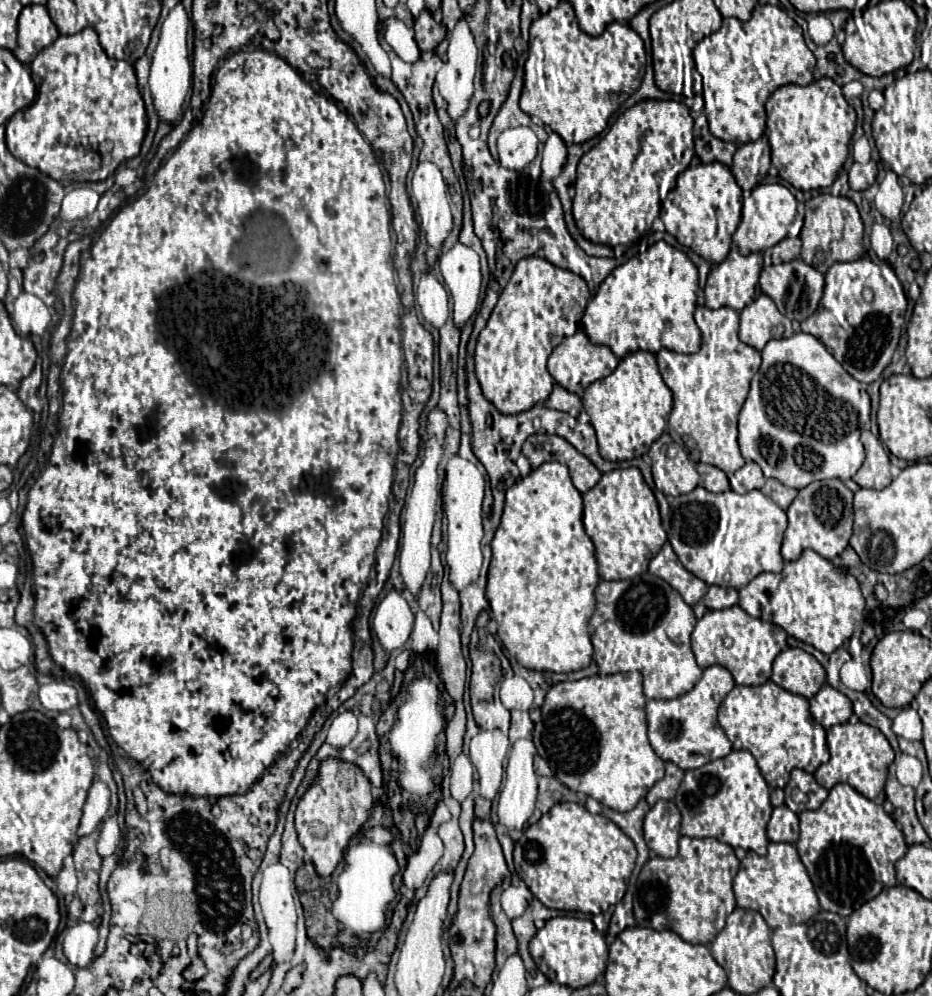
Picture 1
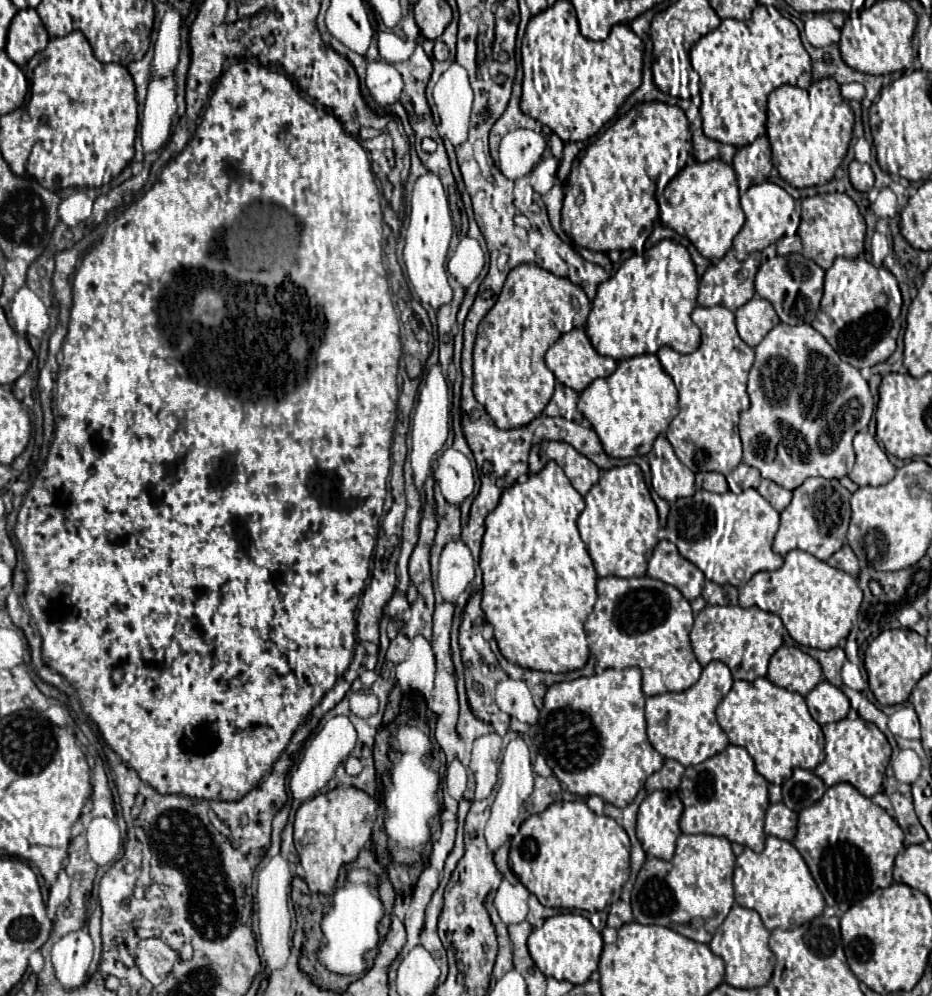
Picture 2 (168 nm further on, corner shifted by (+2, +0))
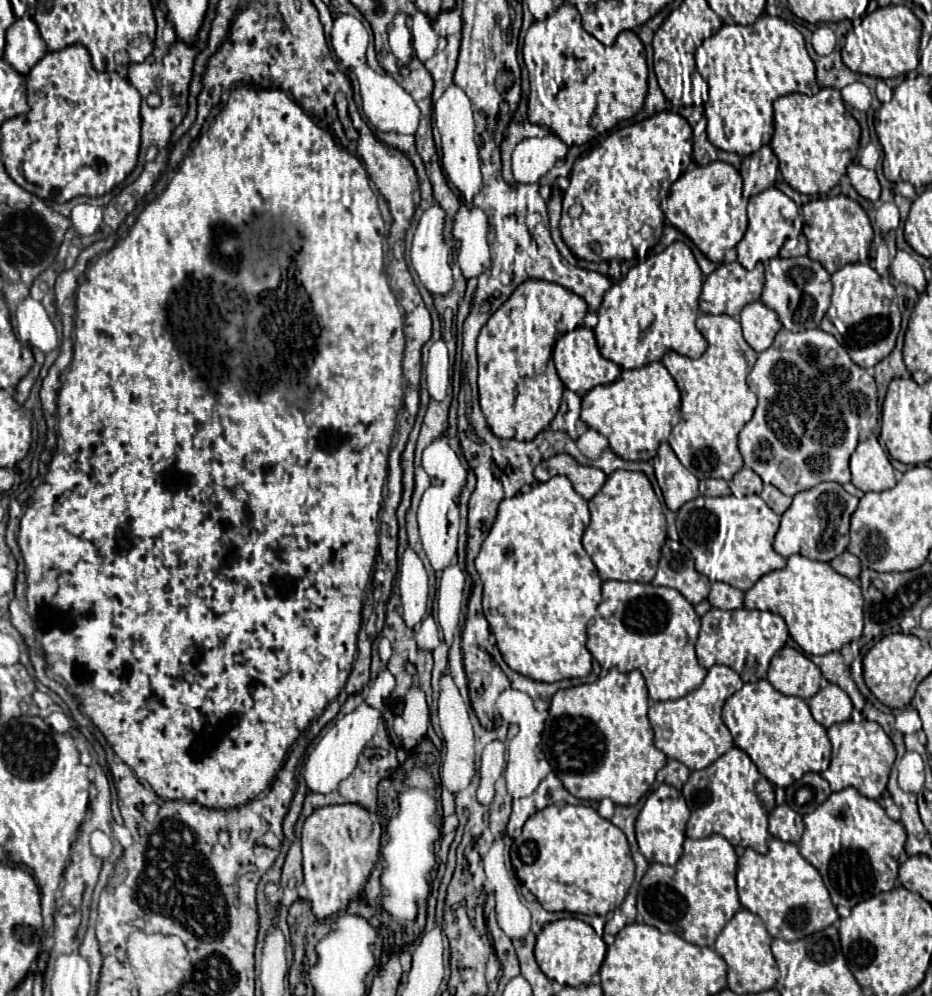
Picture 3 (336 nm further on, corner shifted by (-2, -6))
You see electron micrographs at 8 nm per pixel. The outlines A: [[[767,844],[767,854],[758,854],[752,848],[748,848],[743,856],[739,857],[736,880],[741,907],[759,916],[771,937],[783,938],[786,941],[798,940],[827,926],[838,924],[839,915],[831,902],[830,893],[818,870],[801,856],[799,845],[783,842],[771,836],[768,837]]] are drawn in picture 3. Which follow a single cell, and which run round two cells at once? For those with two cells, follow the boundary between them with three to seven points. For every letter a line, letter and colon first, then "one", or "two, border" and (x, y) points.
A: one

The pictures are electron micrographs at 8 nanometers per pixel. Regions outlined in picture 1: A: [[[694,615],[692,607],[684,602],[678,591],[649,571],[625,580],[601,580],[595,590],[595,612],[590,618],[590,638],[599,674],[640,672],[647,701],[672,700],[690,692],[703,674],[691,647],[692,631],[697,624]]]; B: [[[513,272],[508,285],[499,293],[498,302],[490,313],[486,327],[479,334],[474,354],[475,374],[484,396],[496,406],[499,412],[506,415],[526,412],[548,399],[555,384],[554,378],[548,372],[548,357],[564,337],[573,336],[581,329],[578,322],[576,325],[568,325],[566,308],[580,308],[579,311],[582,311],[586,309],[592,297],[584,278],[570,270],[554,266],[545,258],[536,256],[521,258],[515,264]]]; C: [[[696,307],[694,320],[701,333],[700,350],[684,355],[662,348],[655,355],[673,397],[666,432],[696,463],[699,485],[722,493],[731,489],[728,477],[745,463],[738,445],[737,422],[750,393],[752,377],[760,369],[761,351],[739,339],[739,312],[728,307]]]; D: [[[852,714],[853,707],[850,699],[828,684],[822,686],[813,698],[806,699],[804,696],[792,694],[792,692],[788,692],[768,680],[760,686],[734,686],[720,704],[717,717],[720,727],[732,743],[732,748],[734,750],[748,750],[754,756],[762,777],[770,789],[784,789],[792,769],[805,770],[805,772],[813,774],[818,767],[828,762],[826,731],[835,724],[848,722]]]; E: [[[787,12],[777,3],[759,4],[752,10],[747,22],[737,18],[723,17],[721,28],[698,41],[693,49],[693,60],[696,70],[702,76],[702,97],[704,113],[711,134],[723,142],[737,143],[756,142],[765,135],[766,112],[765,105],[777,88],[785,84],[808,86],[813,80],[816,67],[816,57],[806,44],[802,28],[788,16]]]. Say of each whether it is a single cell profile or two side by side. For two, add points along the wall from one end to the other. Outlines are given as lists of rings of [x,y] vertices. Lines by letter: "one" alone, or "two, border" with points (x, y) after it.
A: one
B: one
C: two, border (696, 463), (702, 462), (715, 465), (728, 476)
D: two, border (809, 699), (809, 711), (825, 731)
E: one

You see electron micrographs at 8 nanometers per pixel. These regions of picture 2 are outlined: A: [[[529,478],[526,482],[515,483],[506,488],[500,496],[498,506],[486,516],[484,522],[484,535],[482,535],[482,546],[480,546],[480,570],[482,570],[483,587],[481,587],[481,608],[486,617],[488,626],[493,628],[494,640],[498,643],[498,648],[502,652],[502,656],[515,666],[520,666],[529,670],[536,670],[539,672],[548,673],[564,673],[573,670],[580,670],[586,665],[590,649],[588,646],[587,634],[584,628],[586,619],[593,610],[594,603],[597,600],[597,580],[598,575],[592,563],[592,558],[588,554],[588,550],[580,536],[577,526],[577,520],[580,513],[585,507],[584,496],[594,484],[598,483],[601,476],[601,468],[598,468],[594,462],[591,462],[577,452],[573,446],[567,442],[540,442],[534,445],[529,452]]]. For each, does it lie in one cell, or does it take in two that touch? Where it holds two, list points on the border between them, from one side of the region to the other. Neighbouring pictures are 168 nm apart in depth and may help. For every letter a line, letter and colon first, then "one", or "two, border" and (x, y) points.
A: two, border (529, 473), (537, 472), (550, 460), (554, 461), (561, 468), (571, 486), (582, 497)

